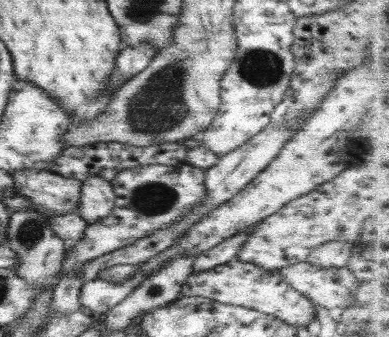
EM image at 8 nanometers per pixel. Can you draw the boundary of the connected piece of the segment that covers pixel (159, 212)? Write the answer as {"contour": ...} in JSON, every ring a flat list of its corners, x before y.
{"contour":[[184,162,177,167,148,164,121,170,110,181,114,193,114,208,108,216,92,224,86,224,83,237,74,247,69,247,60,270,61,277,52,289,49,308,53,314,76,313,80,308,78,269,84,262,101,254,116,250,148,236,151,232,170,226,179,216,201,204,205,198,203,180,205,170]]}

